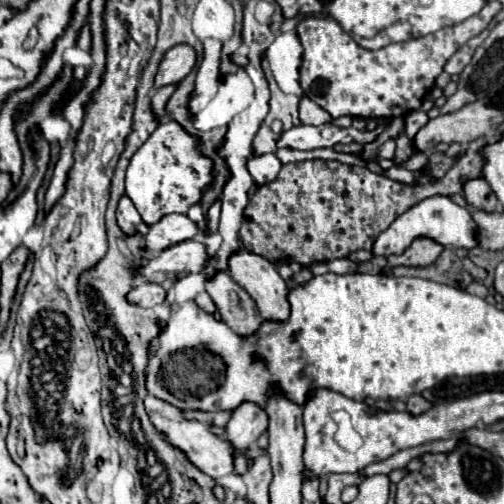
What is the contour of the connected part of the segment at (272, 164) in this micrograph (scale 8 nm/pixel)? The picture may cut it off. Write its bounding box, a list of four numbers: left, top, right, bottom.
[247,154,281,186]

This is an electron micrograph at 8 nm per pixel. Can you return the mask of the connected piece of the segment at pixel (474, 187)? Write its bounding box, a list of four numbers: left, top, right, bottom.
[463,178,499,212]

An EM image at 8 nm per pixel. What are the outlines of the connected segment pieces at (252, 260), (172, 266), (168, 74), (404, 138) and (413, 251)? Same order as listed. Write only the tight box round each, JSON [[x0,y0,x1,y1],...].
[[227,246,289,320],[137,240,207,284],[155,44,197,88],[395,130,413,162],[385,236,445,272]]

